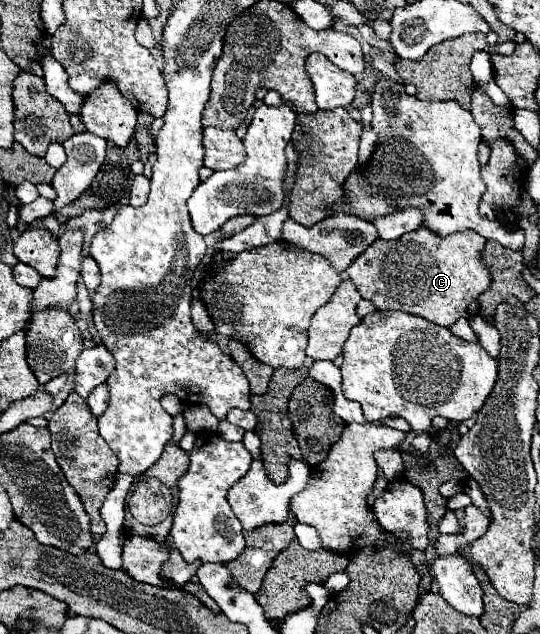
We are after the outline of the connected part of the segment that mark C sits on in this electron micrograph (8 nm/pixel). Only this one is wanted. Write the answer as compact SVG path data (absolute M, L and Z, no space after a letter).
M416 229L400 239L376 239L344 271L358 293L372 301L378 311L398 309L424 317L436 325L450 327L458 317L478 315L478 295L490 285L490 271L482 265L480 251L486 239L476 231L438 237L430 229Z

